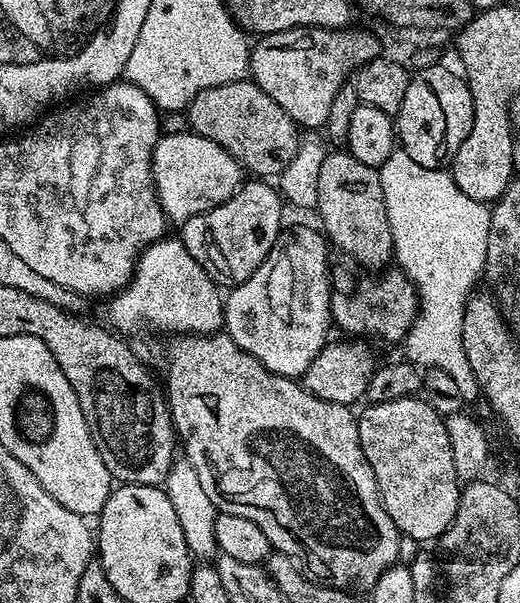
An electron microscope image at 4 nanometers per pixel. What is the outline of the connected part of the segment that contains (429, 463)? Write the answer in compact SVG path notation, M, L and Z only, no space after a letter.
M421 397L396 399L386 403L369 403L366 408L365 412L357 415L359 445L363 445L363 453L375 473L381 504L387 509L387 517L395 521L398 532L406 540L440 540L441 534L451 525L455 517L455 509L459 505L462 489L462 484L455 473L451 441L447 437L443 416Z

